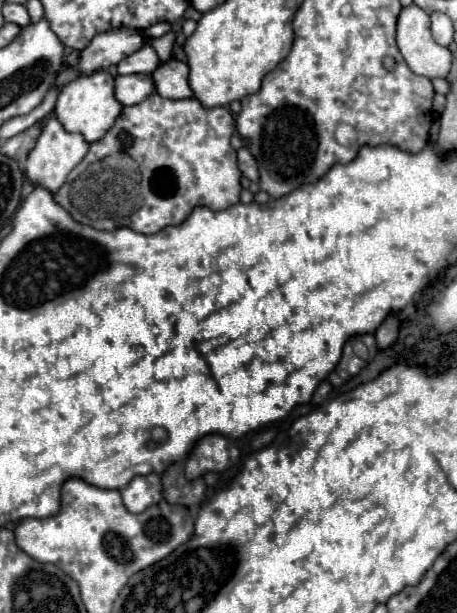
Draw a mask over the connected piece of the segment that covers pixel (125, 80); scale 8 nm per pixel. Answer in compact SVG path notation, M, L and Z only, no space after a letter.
M117 75L115 77L115 97L123 105L141 103L155 91L151 75Z

